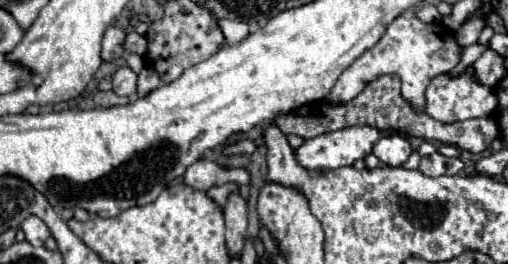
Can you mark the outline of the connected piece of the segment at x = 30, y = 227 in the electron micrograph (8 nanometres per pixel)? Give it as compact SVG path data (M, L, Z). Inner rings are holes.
M30 215L28 219L24 219L20 227L22 227L24 235L26 235L26 241L28 241L30 245L34 245L34 247L44 245L44 241L50 237L50 231L48 231L46 223L44 223L42 219L34 217L34 215Z

